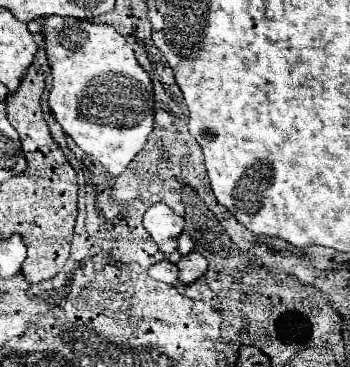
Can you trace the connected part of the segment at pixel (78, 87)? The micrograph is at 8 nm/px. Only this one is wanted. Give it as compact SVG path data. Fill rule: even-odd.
M39 19L45 55L51 67L53 87L49 109L63 131L113 177L121 175L145 147L153 129L153 81L139 65L133 47L111 25L95 25L83 19Z

